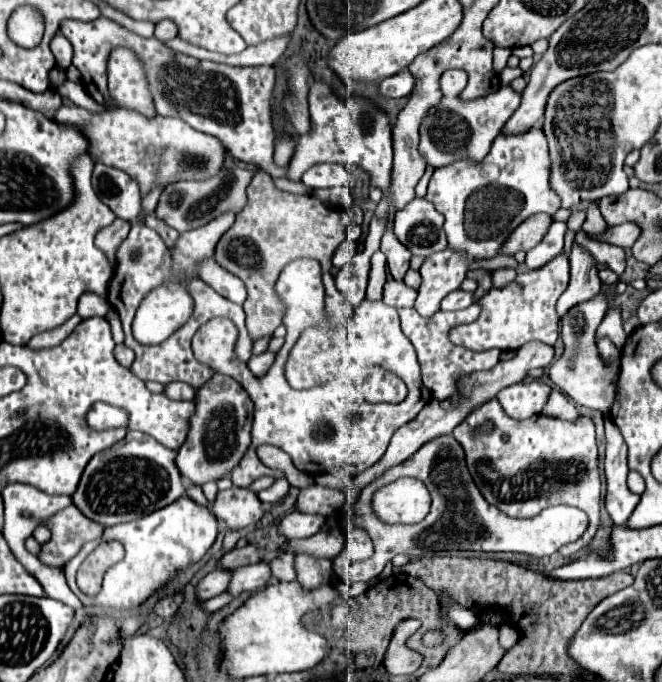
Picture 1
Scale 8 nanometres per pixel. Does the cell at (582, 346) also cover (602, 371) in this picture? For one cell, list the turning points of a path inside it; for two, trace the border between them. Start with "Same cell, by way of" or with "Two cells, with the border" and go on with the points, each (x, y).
Same cell, by way of (587, 362)

